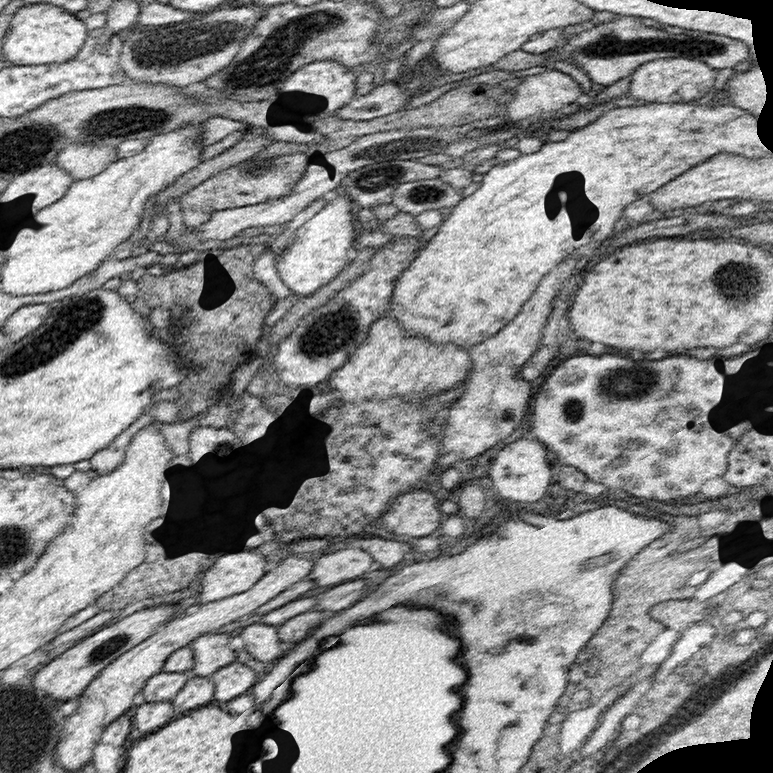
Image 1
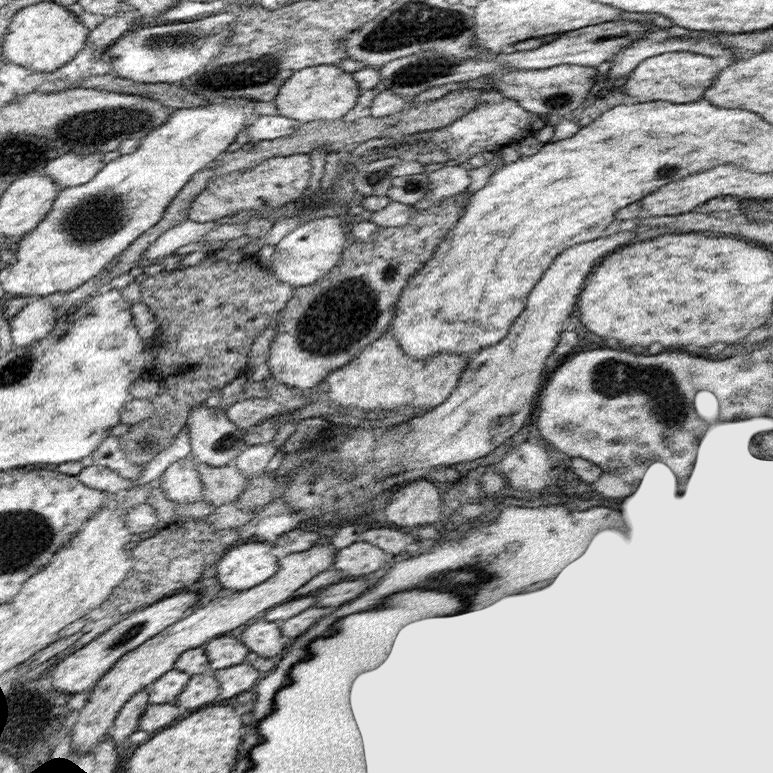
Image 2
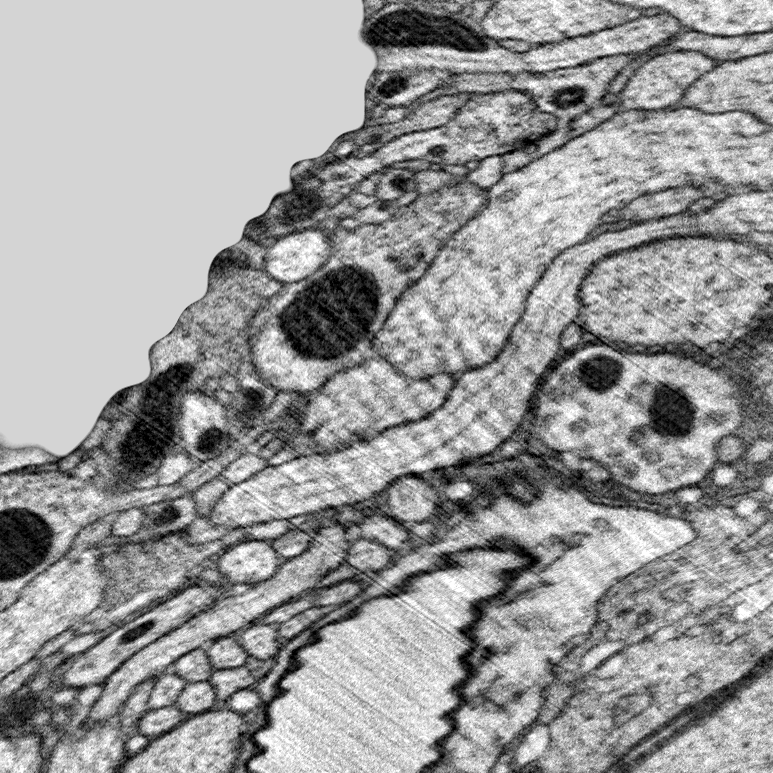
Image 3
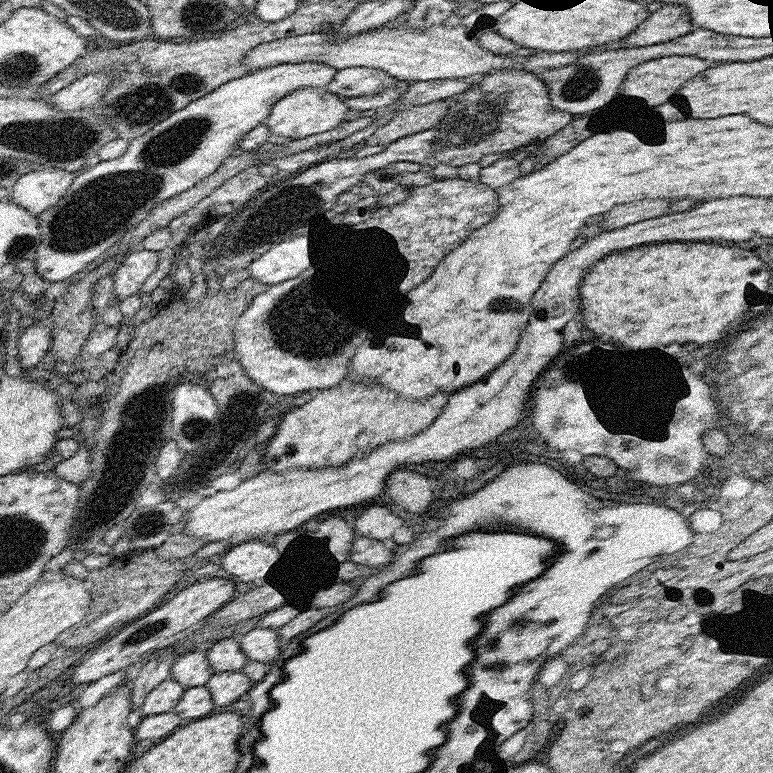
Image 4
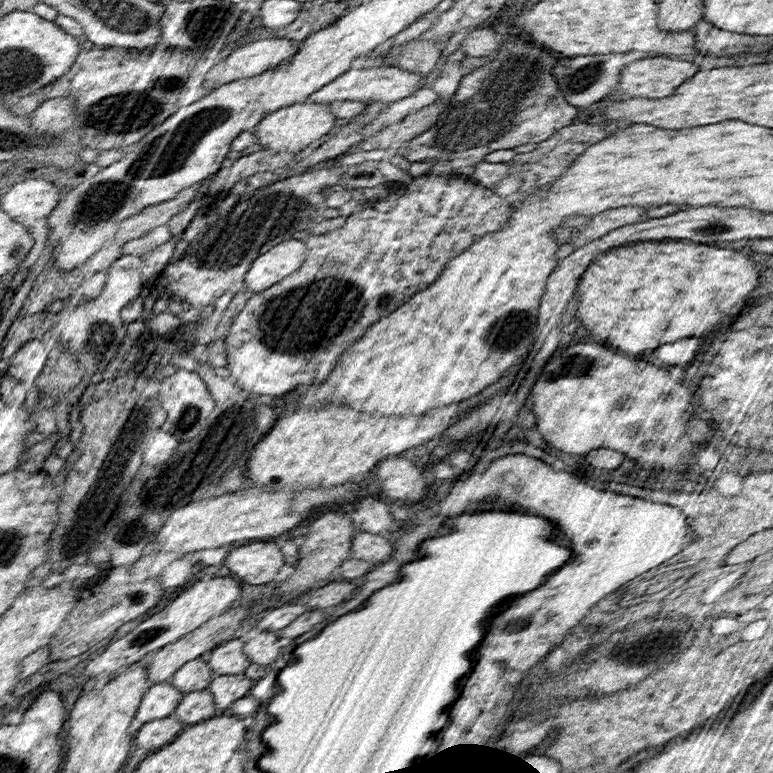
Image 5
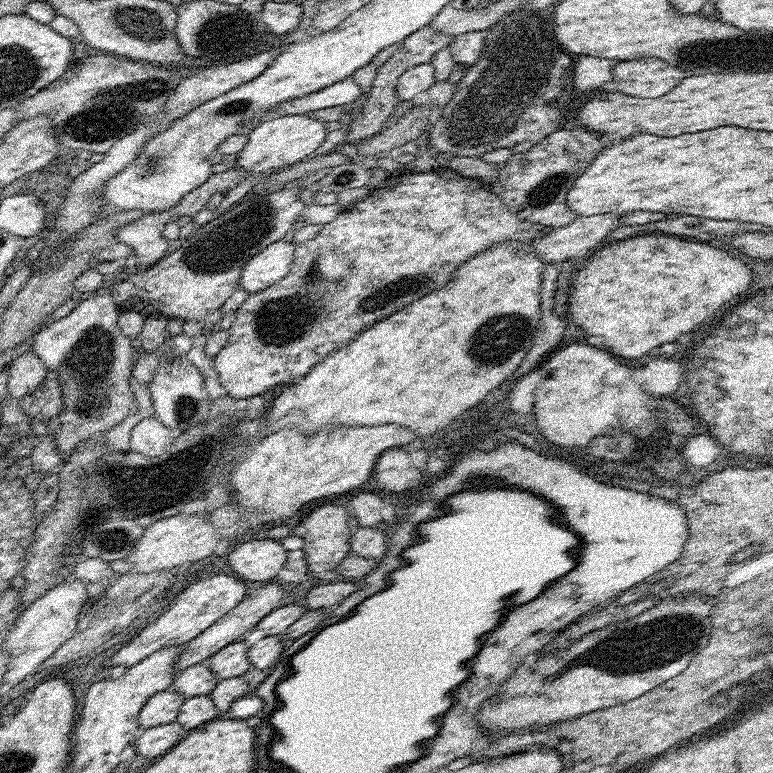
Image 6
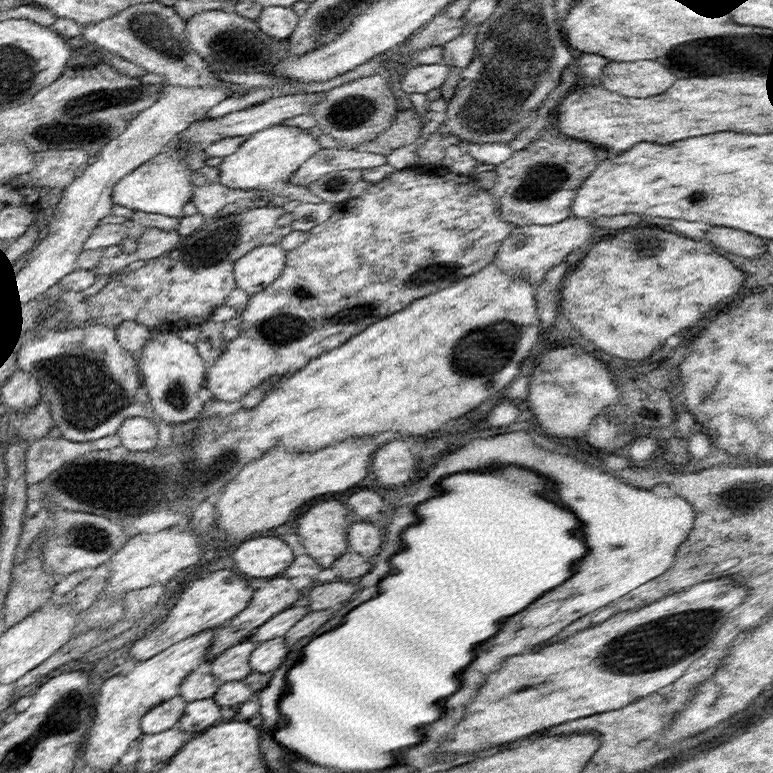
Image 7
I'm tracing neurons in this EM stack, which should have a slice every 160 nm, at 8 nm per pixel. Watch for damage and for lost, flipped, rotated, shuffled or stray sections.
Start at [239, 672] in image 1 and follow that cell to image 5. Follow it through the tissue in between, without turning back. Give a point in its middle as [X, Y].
[226, 689]

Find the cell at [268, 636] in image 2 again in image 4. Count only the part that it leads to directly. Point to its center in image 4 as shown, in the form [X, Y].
[261, 644]

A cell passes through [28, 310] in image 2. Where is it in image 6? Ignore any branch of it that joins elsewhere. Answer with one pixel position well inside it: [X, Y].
[27, 373]

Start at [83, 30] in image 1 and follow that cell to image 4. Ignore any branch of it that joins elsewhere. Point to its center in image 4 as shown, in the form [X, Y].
[32, 46]

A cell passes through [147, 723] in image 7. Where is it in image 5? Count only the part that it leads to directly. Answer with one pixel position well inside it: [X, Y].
[160, 701]

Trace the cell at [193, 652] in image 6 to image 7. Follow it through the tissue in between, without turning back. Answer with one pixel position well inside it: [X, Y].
[278, 595]

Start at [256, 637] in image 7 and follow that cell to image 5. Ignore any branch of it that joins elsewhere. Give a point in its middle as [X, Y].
[275, 619]

